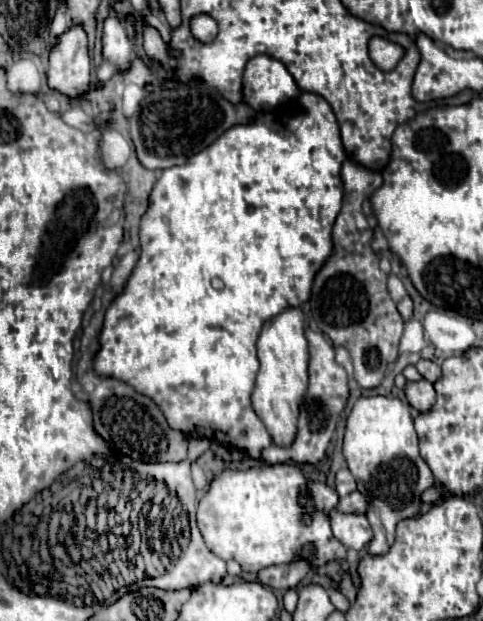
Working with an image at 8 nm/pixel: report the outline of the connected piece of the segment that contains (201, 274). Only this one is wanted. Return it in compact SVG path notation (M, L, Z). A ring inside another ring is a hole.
M302 92L298 96L298 104L300 104L300 112L294 112L290 120L272 120L272 128L268 120L234 126L234 130L226 130L226 134L222 134L222 138L214 142L214 146L208 146L206 150L190 156L186 164L172 166L162 172L162 176L158 178L158 182L150 192L150 206L140 224L142 250L140 250L138 266L134 268L134 274L130 276L126 290L106 310L104 328L100 332L100 350L94 358L94 370L98 370L98 374L114 374L114 378L122 378L124 382L130 382L130 386L134 386L140 394L154 398L154 402L162 406L162 412L166 414L170 426L174 426L176 430L182 430L186 436L204 436L208 440L216 440L226 446L238 448L252 460L260 460L262 450L272 444L266 426L250 406L250 394L260 368L256 354L256 340L260 336L262 326L270 318L274 318L286 308L298 308L310 300L314 276L318 274L318 270L334 250L332 226L336 222L338 210L342 208L342 198L344 198L344 186L340 178L340 170L344 164L344 148L332 106L322 96L312 92ZM214 278L220 278L224 282L224 290L212 288Z

